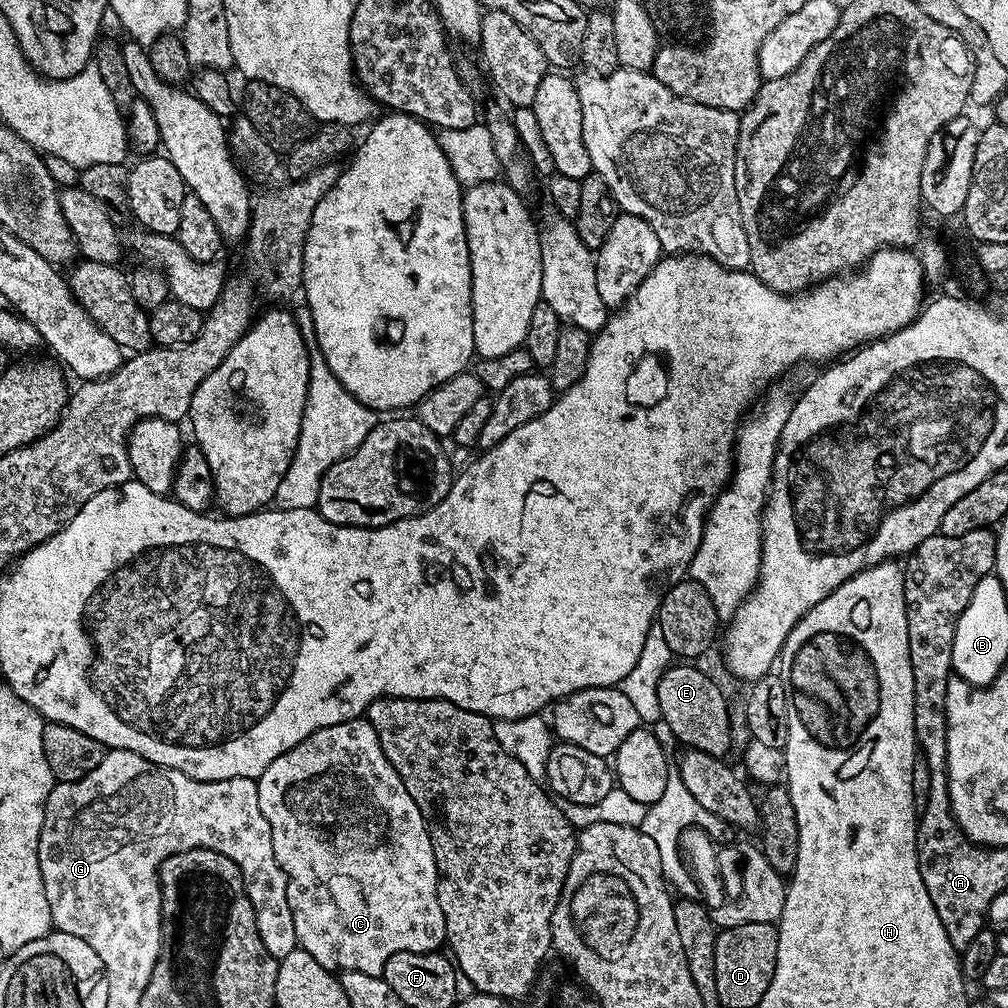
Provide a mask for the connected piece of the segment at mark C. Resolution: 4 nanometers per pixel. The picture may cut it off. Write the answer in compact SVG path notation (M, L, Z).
M367 718L347 720L334 726L326 726L314 734L310 734L298 746L283 752L264 773L256 780L258 786L258 806L262 806L262 814L266 814L266 822L270 822L270 838L274 846L274 858L284 871L288 880L286 894L290 902L290 914L294 918L294 934L296 943L303 948L318 966L327 972L361 972L371 976L383 977L386 962L399 952L434 952L445 943L444 915L442 906L438 906L438 886L436 885L436 859L430 842L430 834L414 798L410 798L410 790L402 782L402 778L394 770L394 766L386 758L380 745L378 734Z

